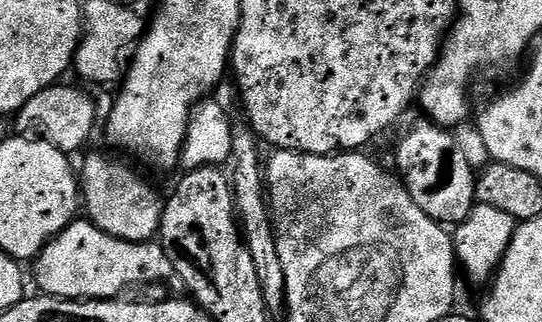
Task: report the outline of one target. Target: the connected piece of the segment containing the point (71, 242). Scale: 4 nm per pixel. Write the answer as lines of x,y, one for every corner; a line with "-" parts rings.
77,219
50,241
45,249
34,258
36,285
45,297
60,297
64,301
106,301
121,296
123,289
135,285
148,285
151,281
164,281
173,276
172,264
163,245
152,241
123,241
114,235
106,235
87,219

